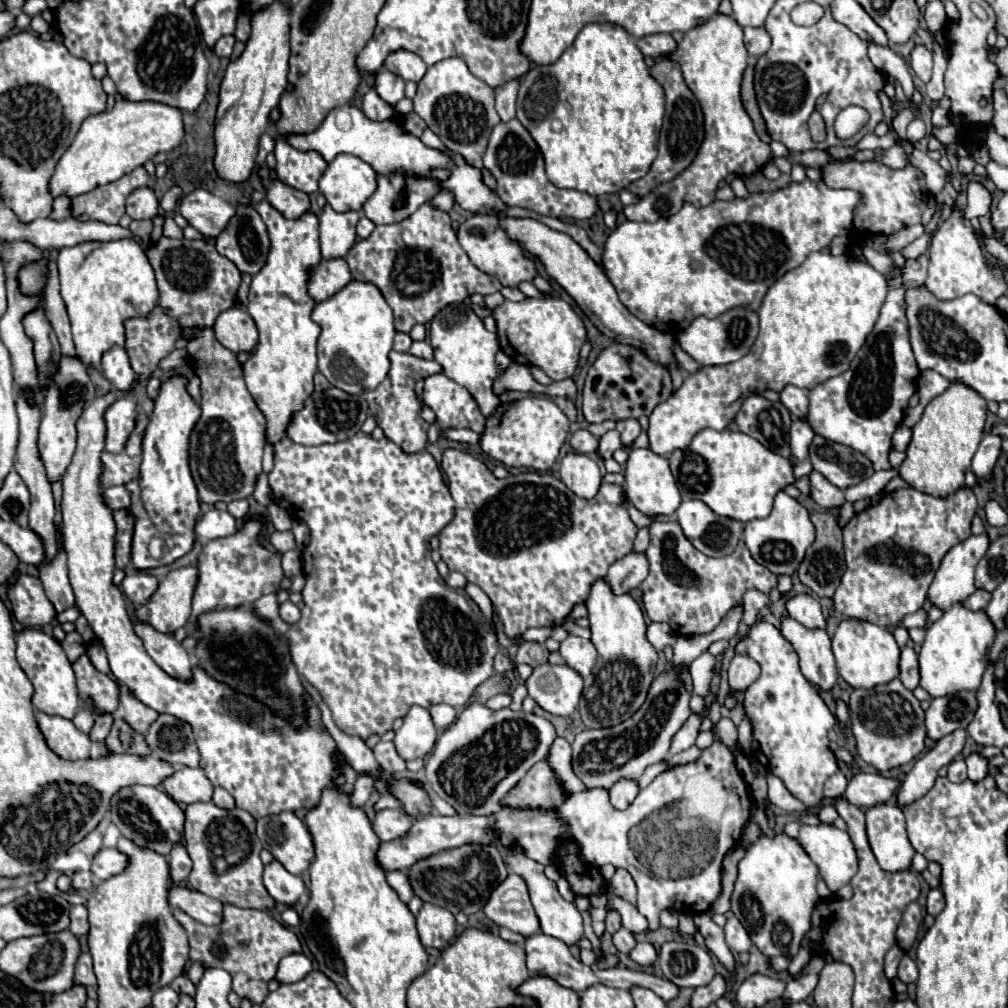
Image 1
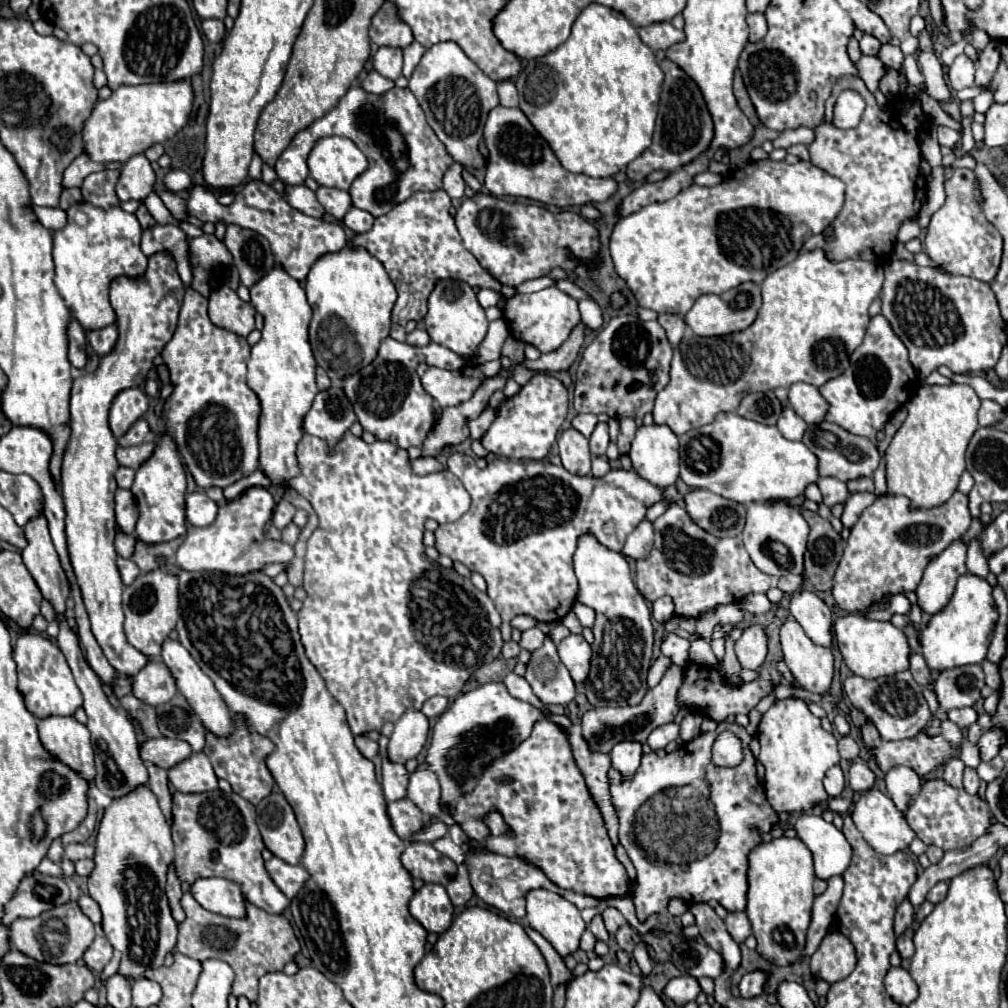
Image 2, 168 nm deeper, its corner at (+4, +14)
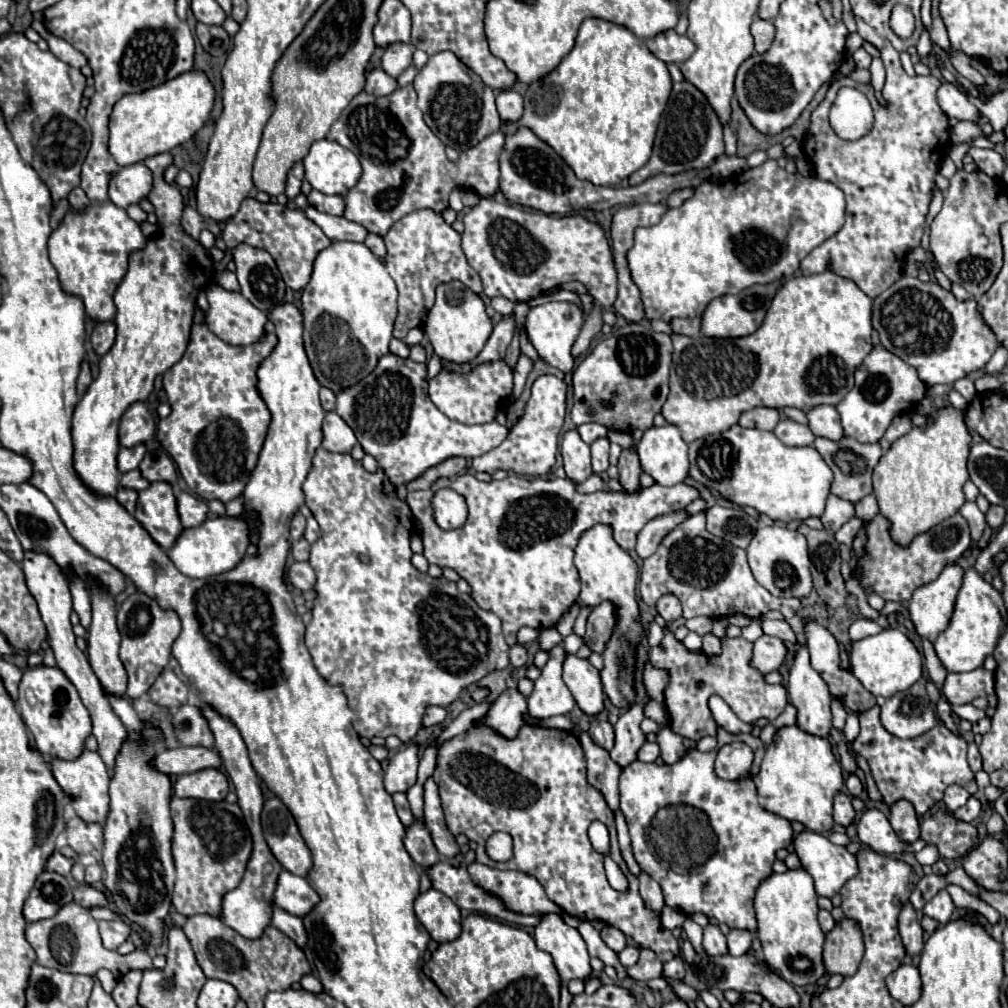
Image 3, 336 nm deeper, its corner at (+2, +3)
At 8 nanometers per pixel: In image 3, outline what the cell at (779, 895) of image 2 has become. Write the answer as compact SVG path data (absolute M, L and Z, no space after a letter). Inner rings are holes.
M794 869L786 873L774 873L756 891L756 919L758 919L758 939L762 943L766 963L778 971L792 985L816 985L816 981L826 973L822 959L824 933L818 925L818 905L816 905L814 881L804 873L804 869Z

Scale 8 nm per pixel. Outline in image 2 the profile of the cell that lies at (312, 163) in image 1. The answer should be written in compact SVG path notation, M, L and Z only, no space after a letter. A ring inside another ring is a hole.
M360 86L350 88L332 112L292 138L284 152L284 158L280 156L274 166L278 179L292 186L304 184L308 176L306 160L310 150L320 138L332 134L354 140L354 144L368 158L368 170L354 180L354 186L350 186L350 196L356 208L366 210L372 216L390 212L394 206L398 206L418 190L442 188L442 176L450 166L450 154L436 138L434 130L430 130L418 100L414 98L414 94L410 94L408 88L394 88L380 96L368 94Z

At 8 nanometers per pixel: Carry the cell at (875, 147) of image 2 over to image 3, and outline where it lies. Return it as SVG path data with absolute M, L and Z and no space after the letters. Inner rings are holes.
M856 19L856 25L862 39L878 47L882 55L886 67L884 99L888 101L888 107L878 105L872 85L838 79L830 85L824 101L812 111L810 129L802 143L802 151L812 163L816 177L830 181L844 191L846 221L834 237L818 245L800 263L800 271L802 275L822 273L826 263L832 261L832 271L836 275L854 281L858 289L874 299L902 277L906 253L920 245L928 205L936 189L938 165L950 151L950 123L936 99L936 91L942 81L934 75L920 75L920 79L906 75L900 65L898 51L890 45L890 41L880 37L876 29L860 19ZM844 85L860 89L874 109L874 127L858 141L842 141L834 131L830 131L828 109L838 89Z

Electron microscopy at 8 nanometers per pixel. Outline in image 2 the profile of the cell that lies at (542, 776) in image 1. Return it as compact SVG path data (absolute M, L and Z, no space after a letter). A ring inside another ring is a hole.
M548 720L536 722L526 742L494 762L474 788L474 794L458 798L454 820L470 838L484 842L490 852L524 858L560 888L572 888L596 898L622 898L630 890L626 870L614 858L602 814L574 764L566 734ZM490 810L502 812L506 824L514 830L514 838L490 836L482 822L482 816Z

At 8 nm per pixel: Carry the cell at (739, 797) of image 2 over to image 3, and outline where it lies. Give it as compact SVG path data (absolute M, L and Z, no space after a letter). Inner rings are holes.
M718 727L716 739L717 747L712 753L688 751L674 765L634 761L628 767L624 767L620 775L620 809L624 811L628 821L634 857L642 871L646 871L660 883L666 905L686 915L704 913L708 917L716 917L720 923L726 923L730 929L746 929L754 933L758 927L754 915L756 889L774 873L772 863L776 861L776 851L786 849L792 843L792 827L786 819L768 813L758 805L756 787L750 777L738 781L724 781L714 773L714 759L718 749L732 741L740 741L752 747L754 751L752 775L756 775L760 769L760 761L766 753L762 739L750 733L732 735L722 727Z

